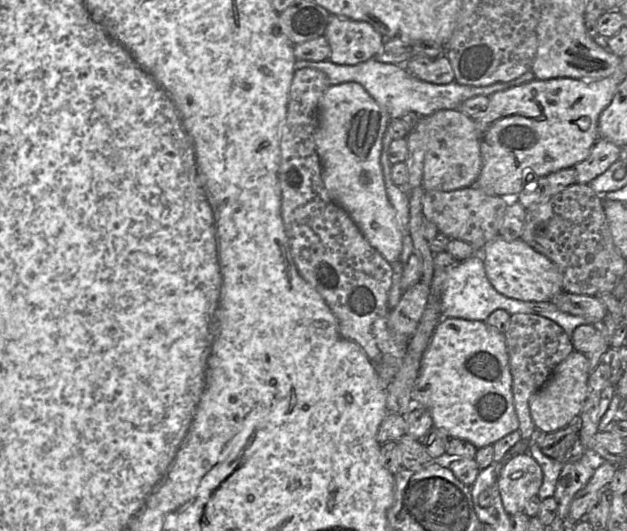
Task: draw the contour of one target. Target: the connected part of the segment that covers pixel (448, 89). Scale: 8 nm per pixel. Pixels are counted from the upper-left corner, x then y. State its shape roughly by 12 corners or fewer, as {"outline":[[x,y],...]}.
{"outline":[[297,60],[295,71],[322,71],[330,85],[359,83],[391,119],[459,109],[536,79],[476,87],[430,83],[404,65]]}

